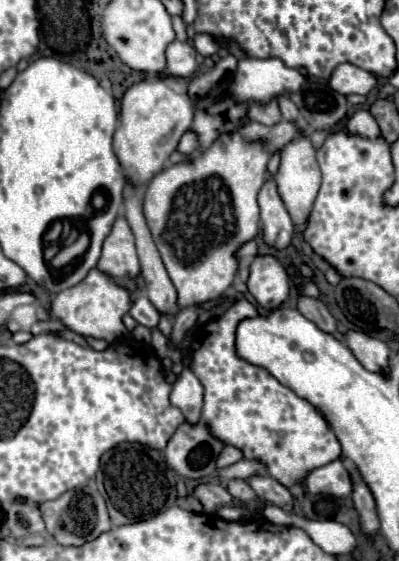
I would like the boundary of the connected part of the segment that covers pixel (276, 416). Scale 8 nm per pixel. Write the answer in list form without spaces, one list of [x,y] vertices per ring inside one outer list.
[[[238,299],[222,317],[202,325],[190,347],[190,369],[204,387],[202,421],[208,423],[212,435],[242,449],[246,459],[260,459],[274,479],[292,487],[308,471],[338,459],[342,451],[330,425],[314,405],[284,387],[266,369],[250,365],[236,355],[236,325],[254,315],[256,307],[246,299]]]

